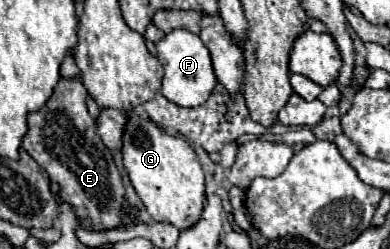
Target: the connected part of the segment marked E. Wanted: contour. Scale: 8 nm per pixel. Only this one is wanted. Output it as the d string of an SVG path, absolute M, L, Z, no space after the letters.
M62 77L46 105L28 117L28 135L22 149L28 151L62 189L58 201L68 201L84 229L112 229L120 225L124 187L112 153L96 135L96 123L86 107L88 91L80 77Z

